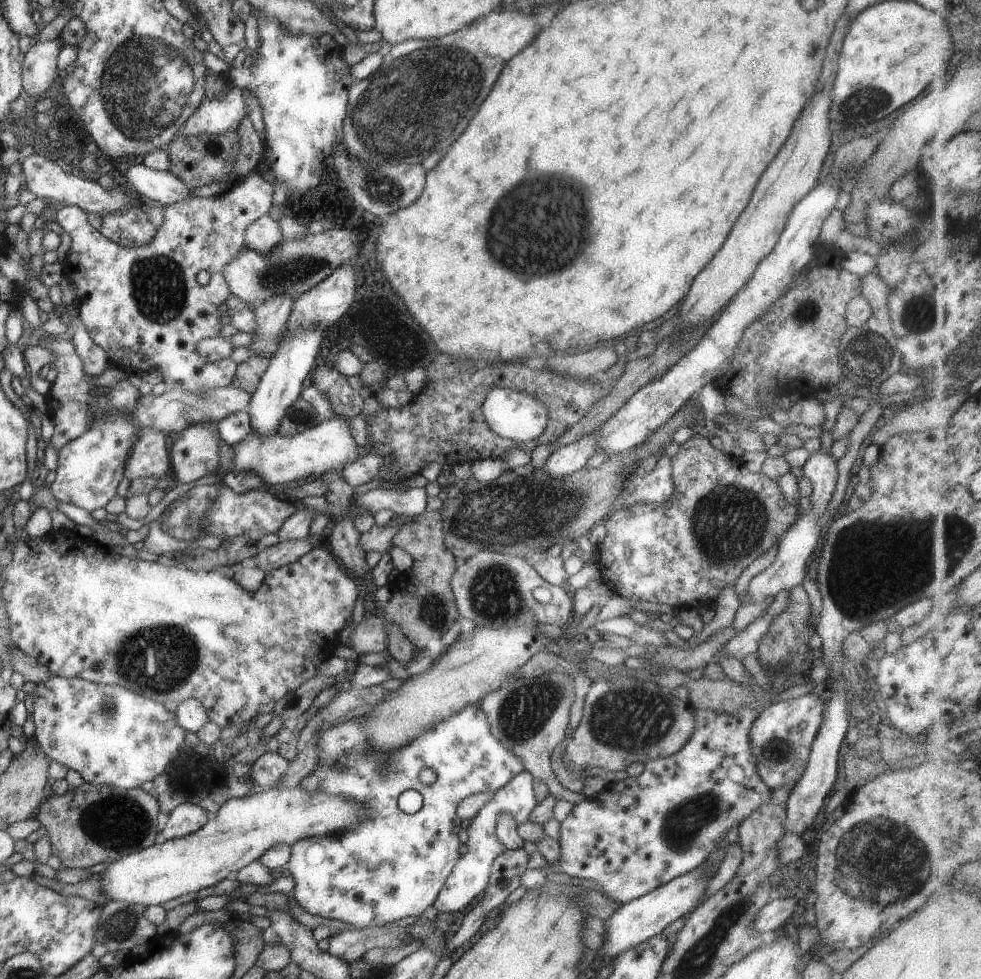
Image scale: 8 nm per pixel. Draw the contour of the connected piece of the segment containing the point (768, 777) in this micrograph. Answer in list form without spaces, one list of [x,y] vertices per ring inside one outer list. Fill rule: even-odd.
[[[810,693],[770,704],[761,709],[748,730],[750,751],[755,768],[769,790],[787,783],[795,783],[804,771],[808,760],[810,742],[822,721],[825,696]]]

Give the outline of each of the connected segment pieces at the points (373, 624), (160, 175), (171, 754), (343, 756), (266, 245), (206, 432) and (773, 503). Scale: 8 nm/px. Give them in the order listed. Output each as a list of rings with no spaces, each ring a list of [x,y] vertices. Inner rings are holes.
[[[372,615],[369,618],[363,616],[359,624],[355,626],[348,646],[359,655],[384,652],[388,645],[385,627],[385,620],[381,616]]]
[[[143,163],[135,164],[124,174],[125,185],[137,192],[147,204],[170,205],[189,198],[189,186],[172,172],[156,171]]]
[[[51,675],[35,684],[34,692],[31,693],[34,698],[31,716],[35,727],[33,738],[39,750],[43,751],[49,760],[54,759],[55,762],[76,770],[85,782],[93,783],[94,785],[113,785],[122,789],[139,787],[145,780],[153,780],[155,776],[163,772],[166,765],[171,763],[179,754],[180,746],[185,743],[183,739],[184,730],[177,724],[174,713],[165,710],[162,704],[143,698],[137,693],[133,694],[133,692],[123,687],[92,683],[78,678],[56,677],[55,675]]]
[[[478,704],[465,705],[462,709],[454,712],[448,717],[443,717],[436,723],[433,723],[428,729],[421,731],[416,738],[408,740],[406,745],[397,747],[391,752],[389,749],[374,749],[369,743],[366,734],[364,733],[364,718],[363,717],[351,717],[347,720],[333,721],[332,723],[325,723],[322,727],[319,727],[314,732],[315,750],[316,750],[316,763],[313,770],[306,774],[300,781],[298,786],[305,789],[309,793],[317,791],[323,791],[330,795],[342,796],[345,799],[353,799],[360,803],[362,810],[366,813],[369,819],[363,819],[356,827],[343,831],[342,833],[333,833],[329,836],[311,837],[306,839],[299,839],[290,846],[289,860],[283,866],[285,871],[294,879],[294,887],[291,893],[294,896],[295,902],[303,908],[305,912],[309,914],[317,914],[317,916],[323,916],[325,918],[333,918],[333,920],[341,920],[347,922],[347,924],[353,924],[355,929],[362,929],[365,927],[383,927],[388,922],[400,918],[407,918],[407,916],[419,917],[423,910],[427,906],[432,905],[438,892],[441,890],[445,879],[453,865],[459,858],[459,852],[457,847],[459,846],[459,840],[456,832],[453,831],[454,818],[456,817],[456,808],[458,802],[467,795],[476,792],[493,791],[494,794],[504,784],[507,784],[513,776],[519,774],[521,771],[525,771],[524,764],[518,756],[515,756],[513,752],[506,749],[490,732],[490,726],[486,719],[485,713],[480,709]],[[423,768],[431,768],[435,772],[436,777],[431,784],[421,783],[418,779],[419,771]],[[411,788],[417,790],[422,796],[422,807],[413,814],[405,814],[396,807],[397,796],[404,790]]]
[[[267,213],[254,220],[244,232],[244,246],[256,253],[268,253],[283,240],[278,222]]]
[[[205,422],[186,426],[174,434],[172,439],[169,455],[170,466],[178,484],[189,484],[189,482],[195,482],[202,476],[215,474],[220,471],[218,465],[219,457],[217,456],[220,436],[215,430],[215,424]]]
[[[693,434],[689,440],[683,444],[679,444],[677,452],[670,457],[671,480],[673,481],[673,492],[671,496],[661,504],[653,503],[637,503],[630,507],[613,509],[603,521],[606,527],[606,535],[597,549],[597,568],[600,571],[600,582],[609,587],[612,594],[617,594],[631,602],[649,602],[661,603],[673,608],[673,610],[694,608],[699,610],[703,606],[707,606],[710,602],[715,602],[717,595],[725,588],[727,584],[731,584],[735,579],[739,578],[741,571],[763,554],[768,548],[779,542],[782,534],[794,522],[796,510],[790,505],[781,494],[778,484],[775,480],[770,479],[765,473],[751,472],[745,465],[740,456],[728,456],[721,453],[720,450],[711,447],[709,439],[703,438],[698,434]]]

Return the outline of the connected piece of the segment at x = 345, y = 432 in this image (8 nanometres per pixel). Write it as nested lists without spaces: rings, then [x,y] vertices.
[[[341,415],[323,419],[315,426],[290,437],[281,436],[278,432],[259,435],[251,430],[241,442],[230,447],[233,451],[231,471],[255,473],[265,485],[281,483],[286,486],[289,481],[299,478],[317,478],[327,471],[341,472],[345,465],[359,457],[359,446],[350,433],[348,420]]]

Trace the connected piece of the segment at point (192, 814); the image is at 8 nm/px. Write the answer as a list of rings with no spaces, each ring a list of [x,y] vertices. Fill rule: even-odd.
[[[181,803],[168,812],[167,822],[160,831],[165,839],[176,839],[195,832],[207,821],[205,811],[191,803]]]

